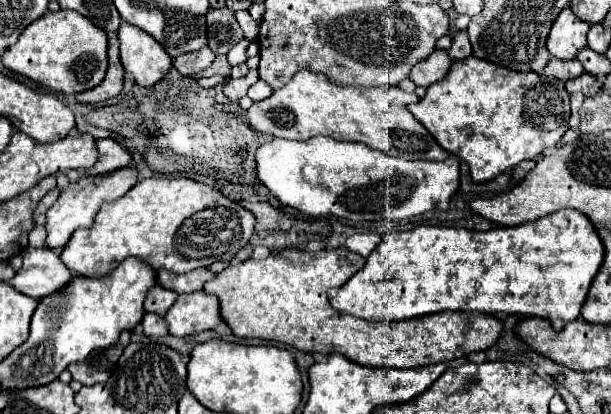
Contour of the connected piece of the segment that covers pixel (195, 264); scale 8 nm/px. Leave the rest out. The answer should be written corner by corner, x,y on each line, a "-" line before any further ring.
149,178
139,180
139,184
135,184
133,190
129,190
123,198
105,202
97,212
91,228
77,228
61,250
61,260
71,272
87,278
109,276
119,266
119,262
129,256
143,258
155,266
155,270
165,268
171,272
191,272
203,266
211,266
217,260
233,260
233,256
249,242
253,228
255,218
249,210
225,198
221,192
207,184
189,178

